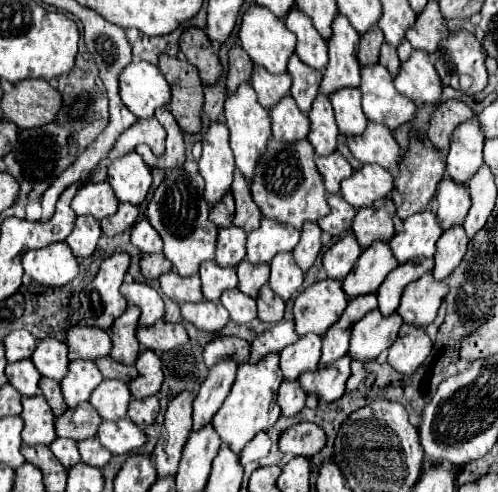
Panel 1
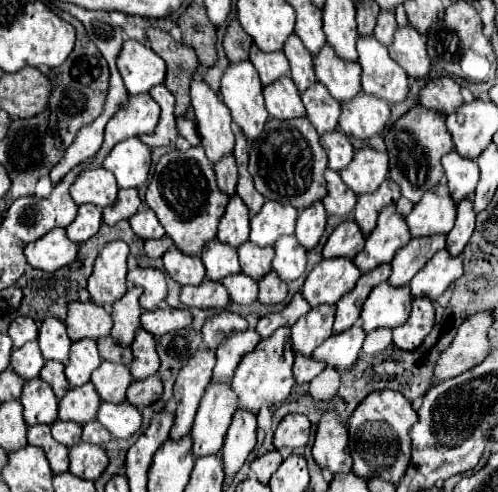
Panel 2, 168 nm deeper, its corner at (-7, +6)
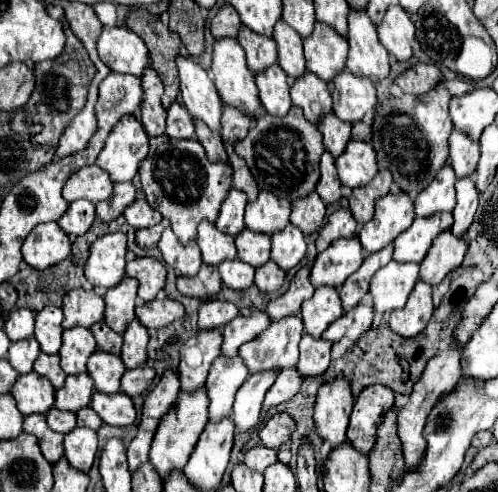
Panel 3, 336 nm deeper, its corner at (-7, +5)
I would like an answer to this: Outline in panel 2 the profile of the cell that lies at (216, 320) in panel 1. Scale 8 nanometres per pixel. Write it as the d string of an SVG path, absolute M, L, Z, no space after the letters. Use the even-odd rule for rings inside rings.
M207 281L197 287L181 287L181 303L187 307L207 307L207 309L223 309L229 301L227 289L219 281Z

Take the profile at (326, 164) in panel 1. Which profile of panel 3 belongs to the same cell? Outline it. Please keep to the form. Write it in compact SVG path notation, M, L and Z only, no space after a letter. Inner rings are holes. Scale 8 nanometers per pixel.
M329 114L327 118L319 120L317 128L323 134L323 144L325 144L327 152L333 158L339 158L345 152L347 142L351 140L351 126L347 126L347 122L339 122L339 118L335 118L335 114Z

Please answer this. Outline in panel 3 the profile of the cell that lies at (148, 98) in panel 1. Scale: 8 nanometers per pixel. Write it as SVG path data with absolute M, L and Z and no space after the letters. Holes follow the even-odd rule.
M105 26L103 34L97 42L99 58L113 70L121 74L143 76L143 72L151 66L151 56L141 38L129 28L109 28Z

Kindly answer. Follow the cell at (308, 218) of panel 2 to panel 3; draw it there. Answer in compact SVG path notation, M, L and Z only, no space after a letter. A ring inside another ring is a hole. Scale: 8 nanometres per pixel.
M311 192L311 196L307 198L301 198L301 202L293 202L291 224L297 226L305 236L319 230L323 218L325 218L325 204L317 192Z

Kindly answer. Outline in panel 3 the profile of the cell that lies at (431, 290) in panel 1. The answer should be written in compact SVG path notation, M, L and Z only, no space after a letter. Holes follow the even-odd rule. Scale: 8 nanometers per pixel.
M443 232L441 238L433 242L427 258L421 262L419 280L429 286L437 286L447 274L461 266L465 252L467 252L465 240L459 240L453 234Z

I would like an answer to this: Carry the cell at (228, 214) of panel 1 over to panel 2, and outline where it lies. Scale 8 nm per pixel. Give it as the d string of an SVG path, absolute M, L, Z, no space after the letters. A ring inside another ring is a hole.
M225 155L221 161L215 163L215 173L217 173L217 183L219 189L227 195L235 195L235 185L237 185L237 167L235 167L235 157Z

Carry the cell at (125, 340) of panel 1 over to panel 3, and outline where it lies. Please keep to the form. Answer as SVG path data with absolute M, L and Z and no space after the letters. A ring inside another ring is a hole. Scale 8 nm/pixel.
M123 278L123 282L119 282L105 294L105 324L117 334L123 334L135 320L135 302L137 282L135 278Z

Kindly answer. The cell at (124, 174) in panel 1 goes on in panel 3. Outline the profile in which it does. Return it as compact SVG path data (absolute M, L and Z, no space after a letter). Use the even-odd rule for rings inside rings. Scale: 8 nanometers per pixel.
M123 118L107 138L105 148L97 158L97 166L103 168L113 182L131 182L147 152L149 138L143 126L139 126L139 120Z

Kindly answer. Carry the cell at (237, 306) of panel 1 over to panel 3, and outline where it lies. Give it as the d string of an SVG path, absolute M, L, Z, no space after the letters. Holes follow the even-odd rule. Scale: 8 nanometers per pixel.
M235 260L235 262L223 262L223 266L219 266L219 274L225 286L229 286L231 290L245 290L253 286L253 276L255 276L255 268Z

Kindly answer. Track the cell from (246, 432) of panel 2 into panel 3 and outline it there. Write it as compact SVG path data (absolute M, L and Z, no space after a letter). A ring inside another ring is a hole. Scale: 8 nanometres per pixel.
M253 374L239 388L239 394L233 406L233 422L239 434L249 434L257 426L263 396L275 382L275 376L277 374Z

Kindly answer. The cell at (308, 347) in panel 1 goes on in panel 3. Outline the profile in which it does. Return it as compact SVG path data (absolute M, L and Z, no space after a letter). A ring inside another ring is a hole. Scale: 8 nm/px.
M317 290L307 302L301 306L301 318L305 332L313 338L321 338L321 334L343 316L341 300L337 290Z

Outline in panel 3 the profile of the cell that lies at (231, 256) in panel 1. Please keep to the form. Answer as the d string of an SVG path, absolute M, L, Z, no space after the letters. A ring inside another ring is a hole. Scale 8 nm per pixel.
M231 188L227 194L227 200L221 204L221 214L215 222L215 226L219 228L219 232L229 234L229 236L237 236L245 230L245 206L247 206L247 196L241 190Z

